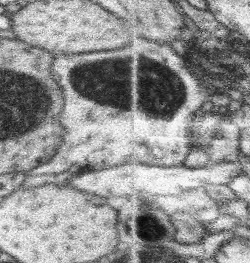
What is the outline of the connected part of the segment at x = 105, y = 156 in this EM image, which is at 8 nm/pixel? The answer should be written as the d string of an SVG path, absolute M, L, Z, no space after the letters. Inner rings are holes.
M143 39L141 45L139 45L139 41L133 41L133 45L127 45L127 47L117 49L117 51L93 51L93 53L81 53L81 55L54 55L54 57L55 59L51 63L51 72L54 73L57 81L59 81L58 84L61 86L64 101L63 111L60 113L60 122L64 131L63 143L57 149L57 153L51 157L51 161L30 169L27 172L27 177L63 173L64 171L69 171L73 165L77 165L84 170L107 169L123 165L123 163L148 163L165 167L184 165L185 159L189 157L189 153L193 149L191 145L191 133L193 133L191 123L193 123L195 115L199 114L201 107L205 107L205 103L210 101L212 91L195 77L195 73L191 72L191 69L188 67L187 59L181 57L169 42L165 44L163 42L151 41L151 39Z

